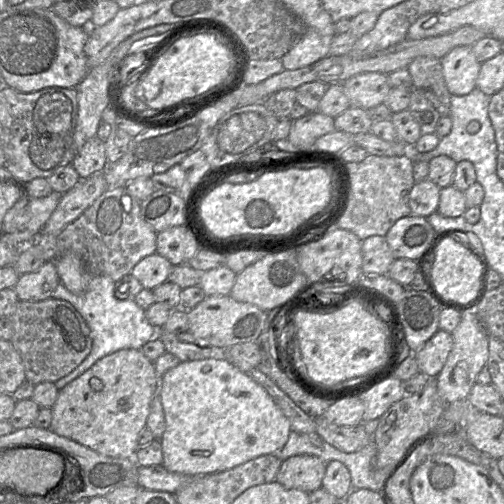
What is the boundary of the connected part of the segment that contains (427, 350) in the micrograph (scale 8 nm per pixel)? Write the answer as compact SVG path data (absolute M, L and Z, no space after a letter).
M439 329L418 351L413 352L420 373L436 378L453 346L452 333Z

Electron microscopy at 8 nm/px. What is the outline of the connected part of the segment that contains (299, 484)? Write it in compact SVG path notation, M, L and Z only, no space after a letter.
M297 454L284 459L275 480L288 489L307 493L322 487L326 462L316 455Z

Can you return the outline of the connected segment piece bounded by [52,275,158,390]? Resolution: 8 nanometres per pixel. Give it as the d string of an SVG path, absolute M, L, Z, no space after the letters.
M92 275L84 294L74 294L59 282L52 297L68 301L77 309L87 323L92 339L89 355L71 373L54 383L58 390L82 375L99 359L121 349L141 349L158 333L158 329L148 321L145 310L135 302L134 298L122 300L115 296L115 281L108 276Z

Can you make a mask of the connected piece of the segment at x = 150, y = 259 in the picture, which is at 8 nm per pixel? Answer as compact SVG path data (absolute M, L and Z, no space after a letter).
M155 252L142 258L131 274L144 288L153 290L168 280L172 266L168 259Z

